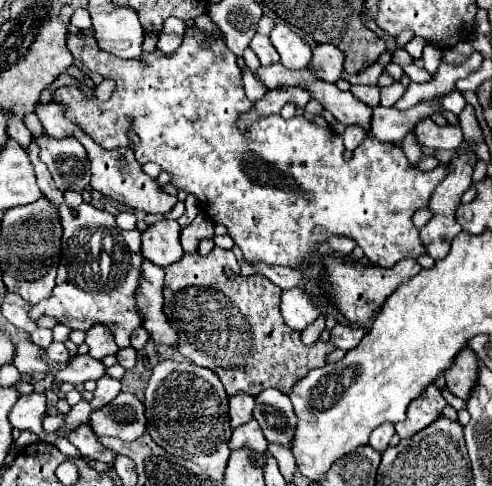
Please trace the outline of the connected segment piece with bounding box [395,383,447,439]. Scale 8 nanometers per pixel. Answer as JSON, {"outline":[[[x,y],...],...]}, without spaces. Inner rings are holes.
{"outline":[[[433,383],[433,387],[427,387],[413,403],[409,403],[407,419],[395,425],[397,435],[401,439],[407,439],[407,437],[419,433],[421,429],[431,425],[441,415],[445,405],[447,405],[447,401],[443,399],[437,385]]]}

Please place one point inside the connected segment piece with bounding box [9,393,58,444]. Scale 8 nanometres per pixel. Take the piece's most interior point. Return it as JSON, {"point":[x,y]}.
{"point":[27,415]}

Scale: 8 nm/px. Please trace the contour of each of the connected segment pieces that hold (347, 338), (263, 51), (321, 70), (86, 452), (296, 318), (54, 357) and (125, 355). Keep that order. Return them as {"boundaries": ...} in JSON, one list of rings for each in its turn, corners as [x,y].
{"boundaries":[[[[337,323],[331,329],[331,341],[343,351],[349,351],[349,349],[357,347],[359,341],[363,339],[363,335],[365,335],[365,329],[363,327],[353,327],[353,325]]],[[[257,33],[257,35],[253,37],[253,41],[251,41],[249,47],[257,53],[261,65],[269,65],[269,63],[277,63],[277,61],[279,61],[279,55],[277,55],[277,51],[275,51],[275,47],[271,45],[271,41],[269,41],[267,35],[259,35],[259,33]]],[[[315,45],[313,59],[307,67],[319,79],[335,83],[343,71],[343,61],[345,61],[345,55],[335,45]]],[[[85,423],[85,425],[79,425],[75,431],[71,431],[67,435],[67,439],[79,449],[79,453],[83,457],[91,457],[91,459],[97,459],[97,461],[105,461],[109,465],[113,465],[115,461],[115,453],[109,451],[107,447],[103,447],[99,443],[99,439],[95,437],[95,433],[91,431],[91,427]]],[[[301,289],[283,291],[281,295],[281,315],[289,327],[295,331],[305,331],[307,325],[311,325],[319,315],[316,299]]],[[[51,343],[47,349],[45,349],[45,353],[47,353],[47,357],[51,359],[51,361],[67,361],[69,359],[69,351],[67,351],[67,347],[63,345],[63,343]]],[[[127,347],[127,349],[121,349],[117,353],[117,363],[123,365],[125,369],[131,369],[135,365],[135,359],[137,359],[137,351],[133,347]]]]}

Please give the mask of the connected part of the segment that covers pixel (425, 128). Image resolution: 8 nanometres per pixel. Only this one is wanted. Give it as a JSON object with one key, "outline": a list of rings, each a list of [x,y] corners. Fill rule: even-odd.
{"outline":[[[431,119],[421,121],[415,127],[415,135],[419,141],[431,149],[457,149],[463,143],[461,127],[455,125],[439,126]]]}

